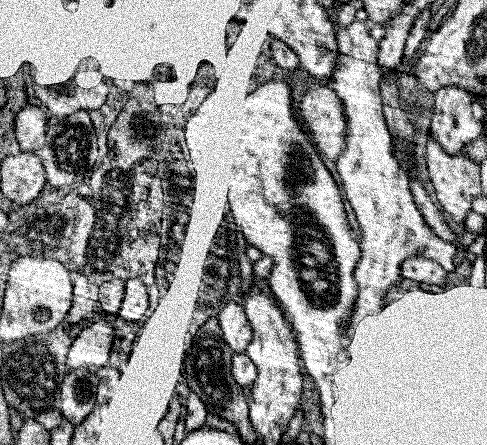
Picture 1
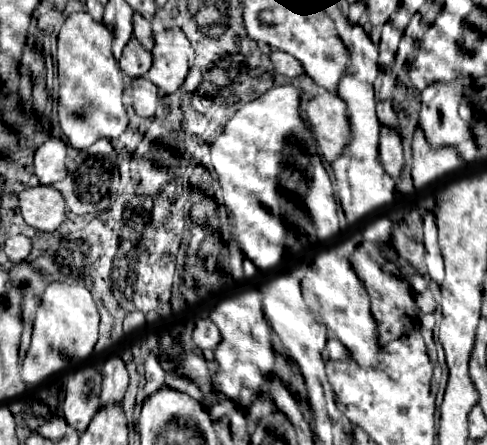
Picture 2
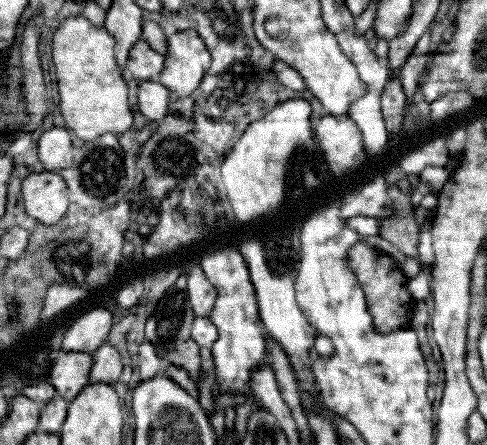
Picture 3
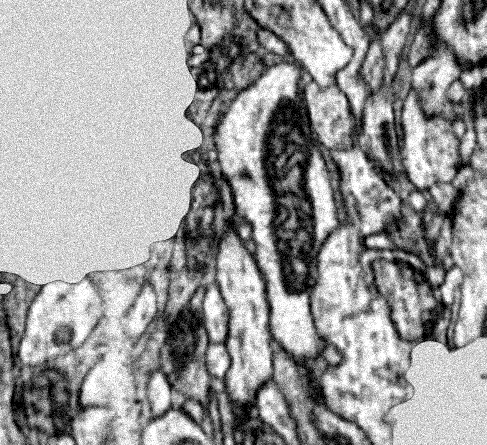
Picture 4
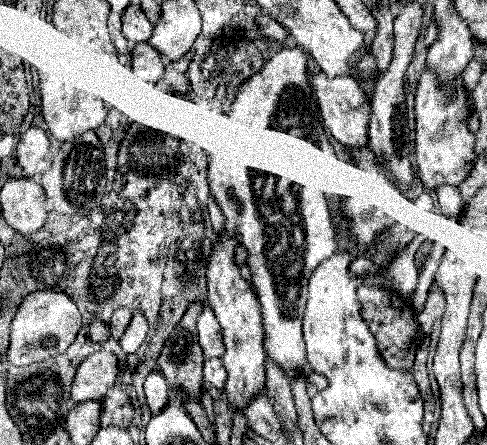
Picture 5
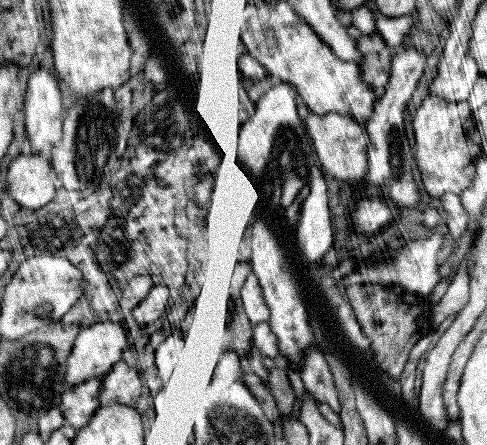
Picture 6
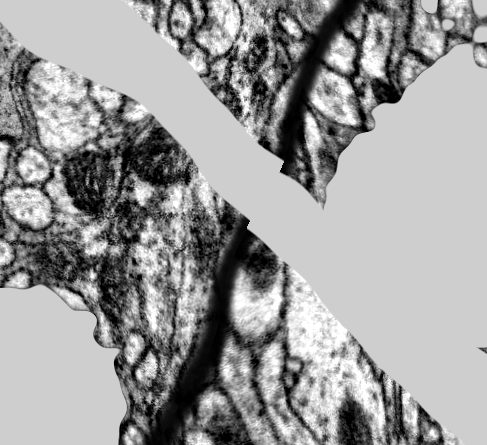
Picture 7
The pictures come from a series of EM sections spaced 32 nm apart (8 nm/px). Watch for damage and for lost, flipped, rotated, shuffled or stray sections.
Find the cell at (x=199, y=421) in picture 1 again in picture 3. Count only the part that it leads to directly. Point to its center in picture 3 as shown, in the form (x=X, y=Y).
(x=149, y=359)

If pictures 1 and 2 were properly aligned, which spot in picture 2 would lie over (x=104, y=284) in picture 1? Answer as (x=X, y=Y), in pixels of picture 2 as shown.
(x=127, y=316)

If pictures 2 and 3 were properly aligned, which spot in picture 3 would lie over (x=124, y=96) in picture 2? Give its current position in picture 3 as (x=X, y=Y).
(x=130, y=97)

